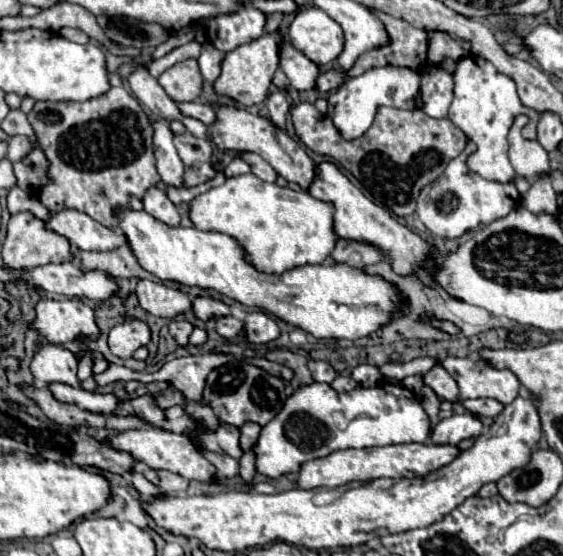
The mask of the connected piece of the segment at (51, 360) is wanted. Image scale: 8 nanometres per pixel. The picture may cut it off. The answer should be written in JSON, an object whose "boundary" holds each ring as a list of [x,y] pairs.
{"boundary":[[[39,345],[31,363],[31,371],[35,383],[67,383],[71,387],[79,387],[77,379],[77,359],[71,351],[57,345]]]}

